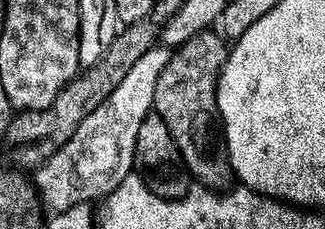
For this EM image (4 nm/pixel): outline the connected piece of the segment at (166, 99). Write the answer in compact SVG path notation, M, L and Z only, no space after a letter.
M205 31L176 46L154 87L152 108L166 123L189 174L206 189L224 191L233 184L232 164L224 146L222 125L216 112L216 84L228 58L229 46L215 31Z

